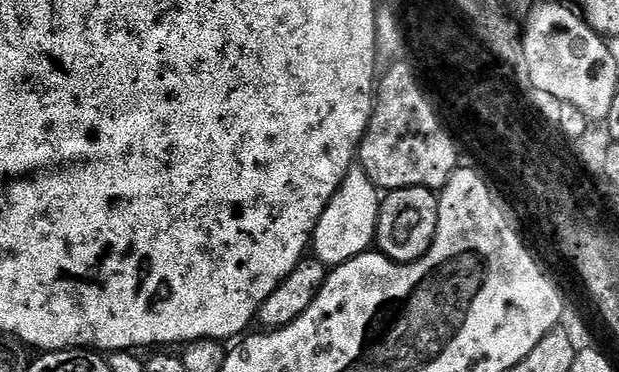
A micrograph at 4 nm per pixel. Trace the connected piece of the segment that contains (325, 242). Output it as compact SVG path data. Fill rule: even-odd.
M359 168L347 171L311 235L311 250L317 253L314 254L316 261L324 262L326 267L332 268L366 253L377 237L378 205L379 191L371 184L369 177Z

